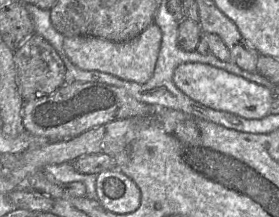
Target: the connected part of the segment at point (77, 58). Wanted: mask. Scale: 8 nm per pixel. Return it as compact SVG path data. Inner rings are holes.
M153 22L137 37L120 43L93 36L64 37L63 49L71 63L81 70L100 71L125 81L143 84L153 75L161 40L161 29Z

